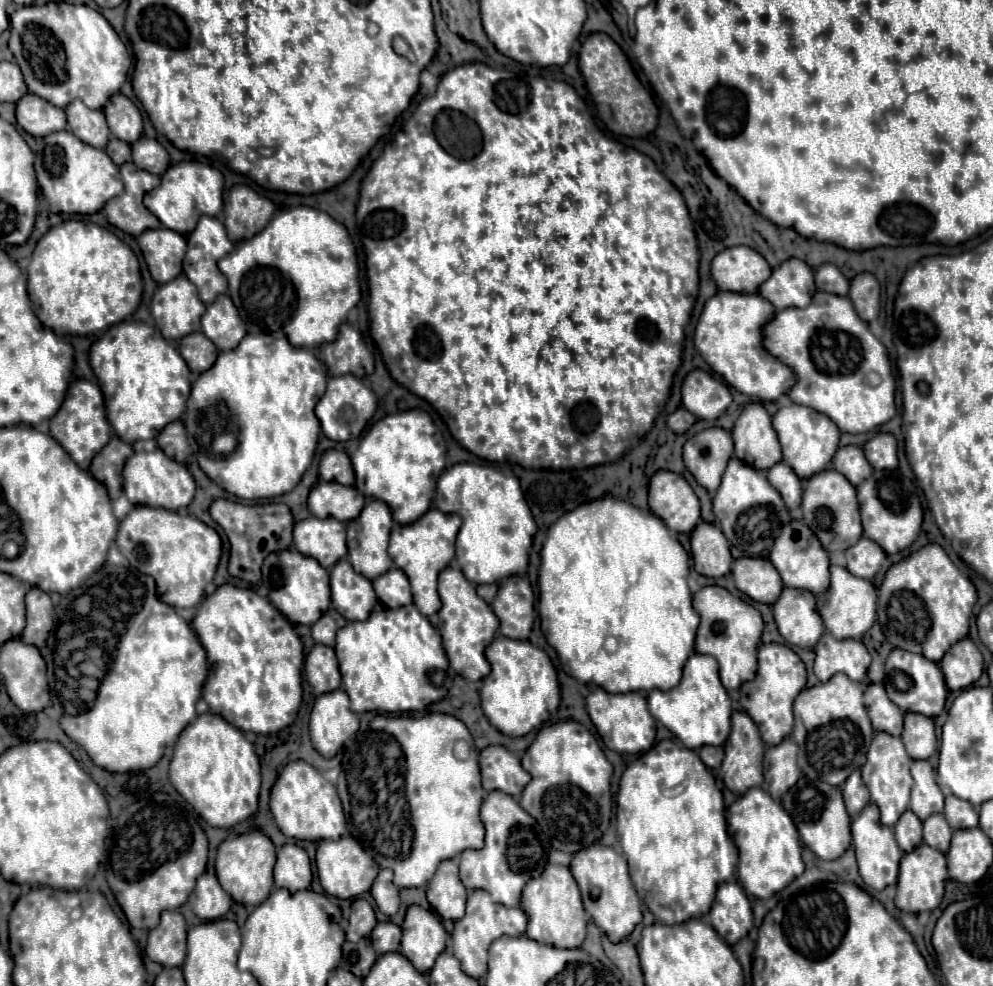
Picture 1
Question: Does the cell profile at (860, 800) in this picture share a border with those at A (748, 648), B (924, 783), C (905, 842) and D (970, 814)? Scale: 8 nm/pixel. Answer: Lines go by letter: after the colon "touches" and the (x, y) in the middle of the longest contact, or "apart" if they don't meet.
A: apart
B: apart
C: apart
D: apart

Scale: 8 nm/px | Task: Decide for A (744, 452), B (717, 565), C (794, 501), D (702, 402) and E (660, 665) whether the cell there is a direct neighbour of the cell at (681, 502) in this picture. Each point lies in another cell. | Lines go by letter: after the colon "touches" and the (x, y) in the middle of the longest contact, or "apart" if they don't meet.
A: apart
B: touches (694, 527)
C: apart
D: apart
E: touches (663, 521)

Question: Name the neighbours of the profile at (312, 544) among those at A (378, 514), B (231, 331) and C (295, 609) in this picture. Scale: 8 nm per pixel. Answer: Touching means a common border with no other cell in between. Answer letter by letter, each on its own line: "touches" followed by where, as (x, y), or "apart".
A: touches (346, 540)
B: apart
C: touches (310, 557)

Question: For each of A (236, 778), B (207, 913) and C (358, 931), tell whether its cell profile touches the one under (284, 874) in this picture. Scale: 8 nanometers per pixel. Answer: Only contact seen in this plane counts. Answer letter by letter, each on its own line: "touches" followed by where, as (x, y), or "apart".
A: apart
B: apart
C: apart

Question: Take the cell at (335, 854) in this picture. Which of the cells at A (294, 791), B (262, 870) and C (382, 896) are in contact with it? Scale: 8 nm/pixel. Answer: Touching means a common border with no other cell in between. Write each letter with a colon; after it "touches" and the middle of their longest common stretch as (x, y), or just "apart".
A: touches (330, 839)
B: apart
C: touches (374, 879)

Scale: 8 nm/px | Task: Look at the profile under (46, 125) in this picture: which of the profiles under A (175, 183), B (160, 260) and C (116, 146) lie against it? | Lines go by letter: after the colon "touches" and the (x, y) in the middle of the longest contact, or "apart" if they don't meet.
A: apart
B: apart
C: apart

